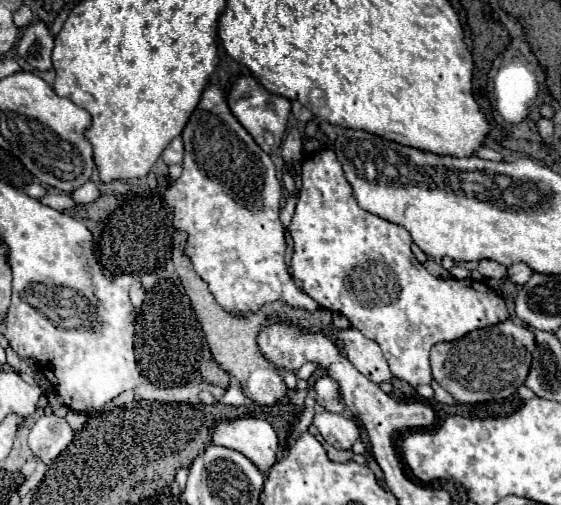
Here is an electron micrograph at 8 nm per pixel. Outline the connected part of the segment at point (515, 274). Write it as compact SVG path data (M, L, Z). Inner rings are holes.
M512 264L508 268L508 274L502 278L502 282L512 282L512 284L526 284L528 278L532 276L534 272L526 266L526 264Z

